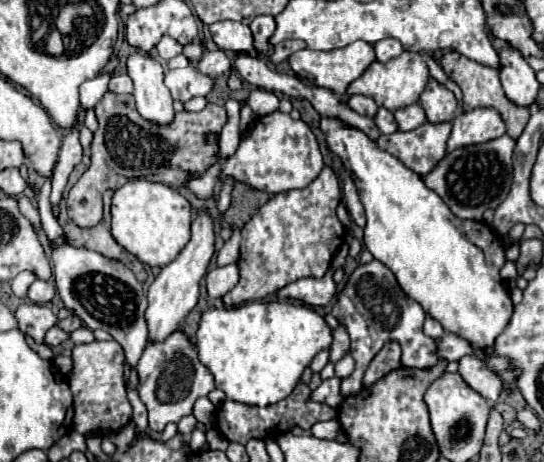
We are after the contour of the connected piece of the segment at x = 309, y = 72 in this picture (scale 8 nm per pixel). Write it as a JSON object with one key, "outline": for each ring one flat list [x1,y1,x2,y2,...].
{"outline":[[355,41,347,47,333,49,333,51,315,51,315,49,301,49,289,57,291,69,297,73,299,79,309,81,311,85,325,87,337,95,343,95,347,91,347,85,351,85,361,73,375,61,375,51,373,45,365,41]]}

